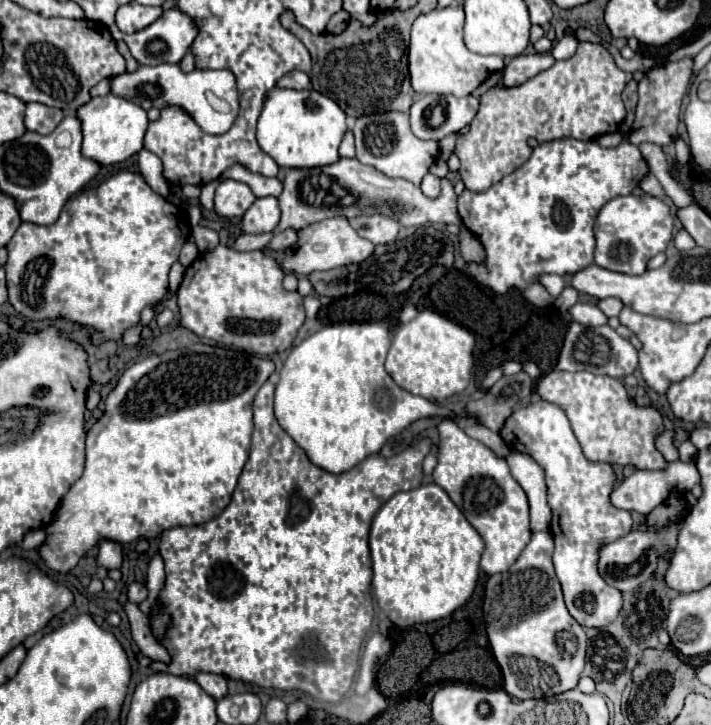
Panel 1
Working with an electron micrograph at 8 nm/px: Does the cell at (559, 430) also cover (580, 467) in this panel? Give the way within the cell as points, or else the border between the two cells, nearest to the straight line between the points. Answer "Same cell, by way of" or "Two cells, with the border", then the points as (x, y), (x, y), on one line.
Same cell, by way of (568, 449)

